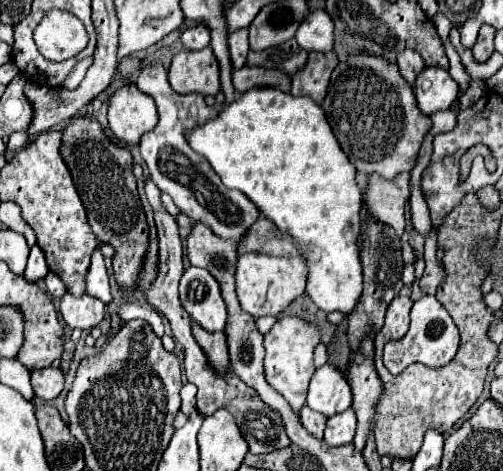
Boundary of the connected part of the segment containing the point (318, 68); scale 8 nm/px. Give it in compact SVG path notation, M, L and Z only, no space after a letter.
M311 51L305 67L293 75L291 95L307 95L321 105L327 95L329 77L335 67L337 67L337 55L334 51L329 53Z

